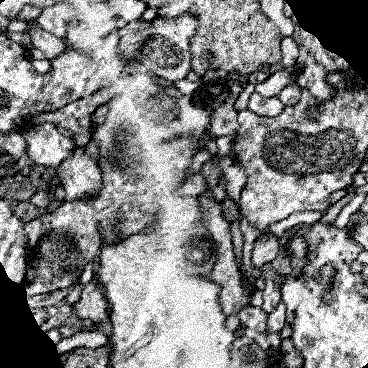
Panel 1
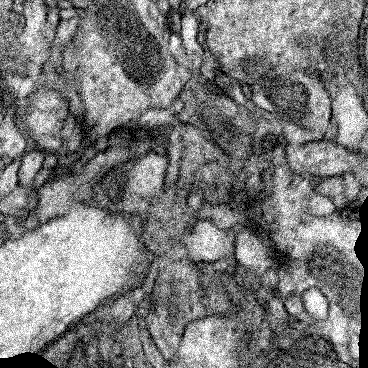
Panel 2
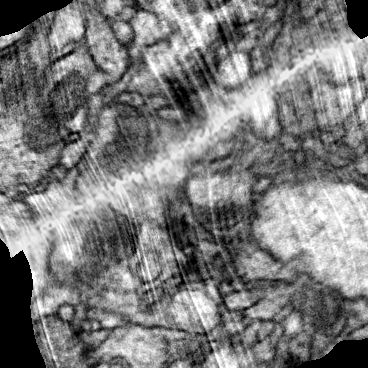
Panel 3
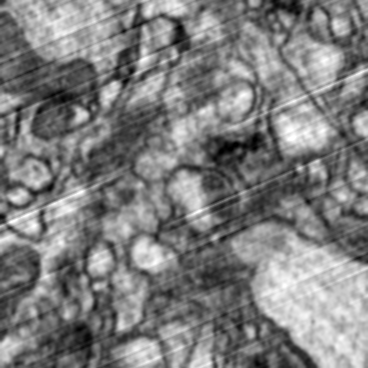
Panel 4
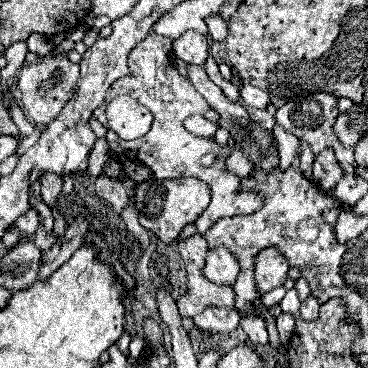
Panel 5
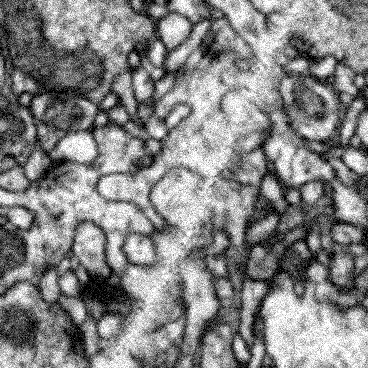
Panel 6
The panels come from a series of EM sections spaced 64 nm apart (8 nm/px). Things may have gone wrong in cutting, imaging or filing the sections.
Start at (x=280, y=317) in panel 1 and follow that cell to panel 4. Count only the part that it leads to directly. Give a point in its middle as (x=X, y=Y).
(x=339, y=192)

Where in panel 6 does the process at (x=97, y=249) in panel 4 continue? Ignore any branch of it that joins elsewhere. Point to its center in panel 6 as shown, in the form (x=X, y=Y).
(x=89, y=241)

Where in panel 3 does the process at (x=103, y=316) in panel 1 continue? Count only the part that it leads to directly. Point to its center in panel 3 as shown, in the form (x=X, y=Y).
(x=311, y=145)

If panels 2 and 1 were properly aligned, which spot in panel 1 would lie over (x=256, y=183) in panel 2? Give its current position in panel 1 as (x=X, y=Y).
(x=105, y=110)

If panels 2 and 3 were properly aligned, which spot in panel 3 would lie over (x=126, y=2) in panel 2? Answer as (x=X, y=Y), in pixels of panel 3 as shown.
(x=70, y=271)

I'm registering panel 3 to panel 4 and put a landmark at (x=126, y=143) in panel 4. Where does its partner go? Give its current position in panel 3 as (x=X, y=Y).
(x=128, y=152)

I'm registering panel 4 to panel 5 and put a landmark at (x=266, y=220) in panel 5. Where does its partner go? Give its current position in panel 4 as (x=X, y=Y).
(x=103, y=209)

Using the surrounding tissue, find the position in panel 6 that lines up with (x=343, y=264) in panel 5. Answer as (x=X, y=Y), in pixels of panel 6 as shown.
(x=23, y=248)

